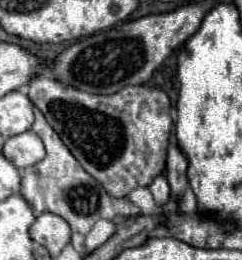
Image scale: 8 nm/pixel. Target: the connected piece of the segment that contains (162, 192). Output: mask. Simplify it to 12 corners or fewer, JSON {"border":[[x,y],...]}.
{"border":[[164,175],[150,185],[154,201],[164,207],[170,201],[170,185]]}

